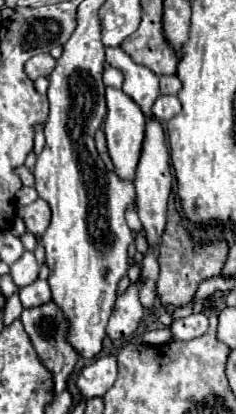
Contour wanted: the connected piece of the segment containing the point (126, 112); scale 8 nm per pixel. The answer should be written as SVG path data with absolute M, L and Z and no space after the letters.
M106 87L106 103L108 103L108 113L106 113L106 119L104 119L104 133L106 133L106 141L108 141L110 159L112 159L116 173L120 177L134 179L136 165L138 165L140 151L142 151L142 141L144 141L146 119L142 115L140 107L120 89Z

